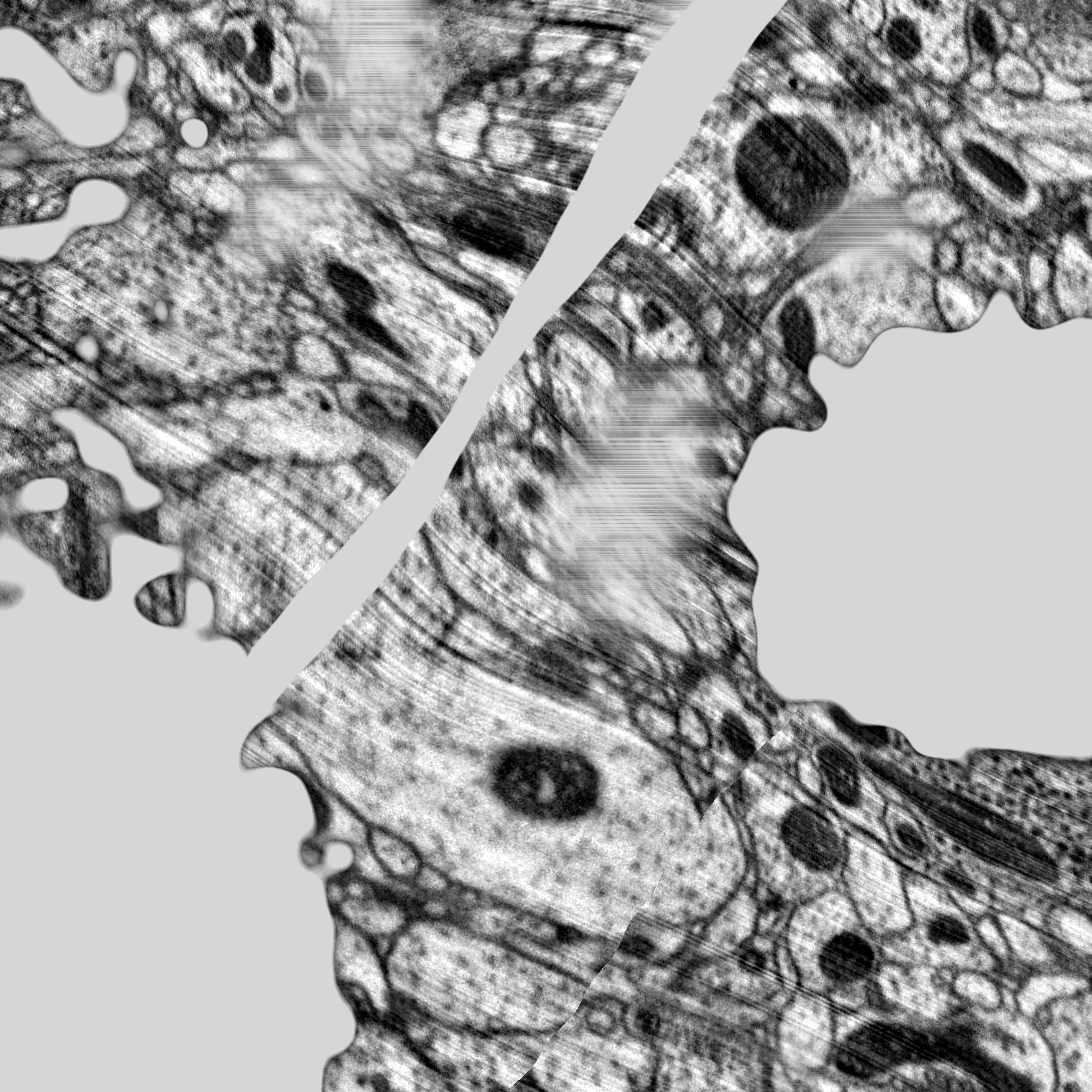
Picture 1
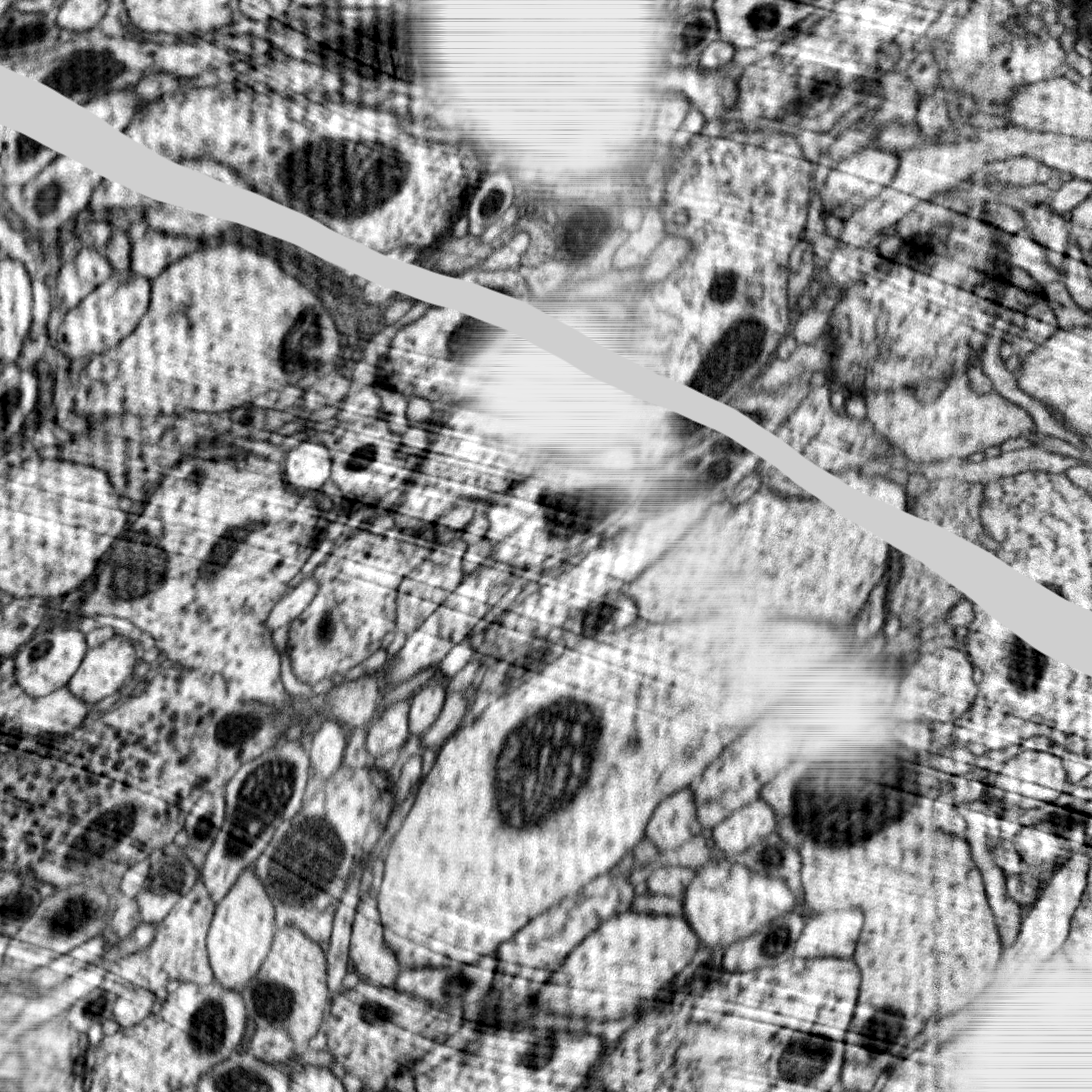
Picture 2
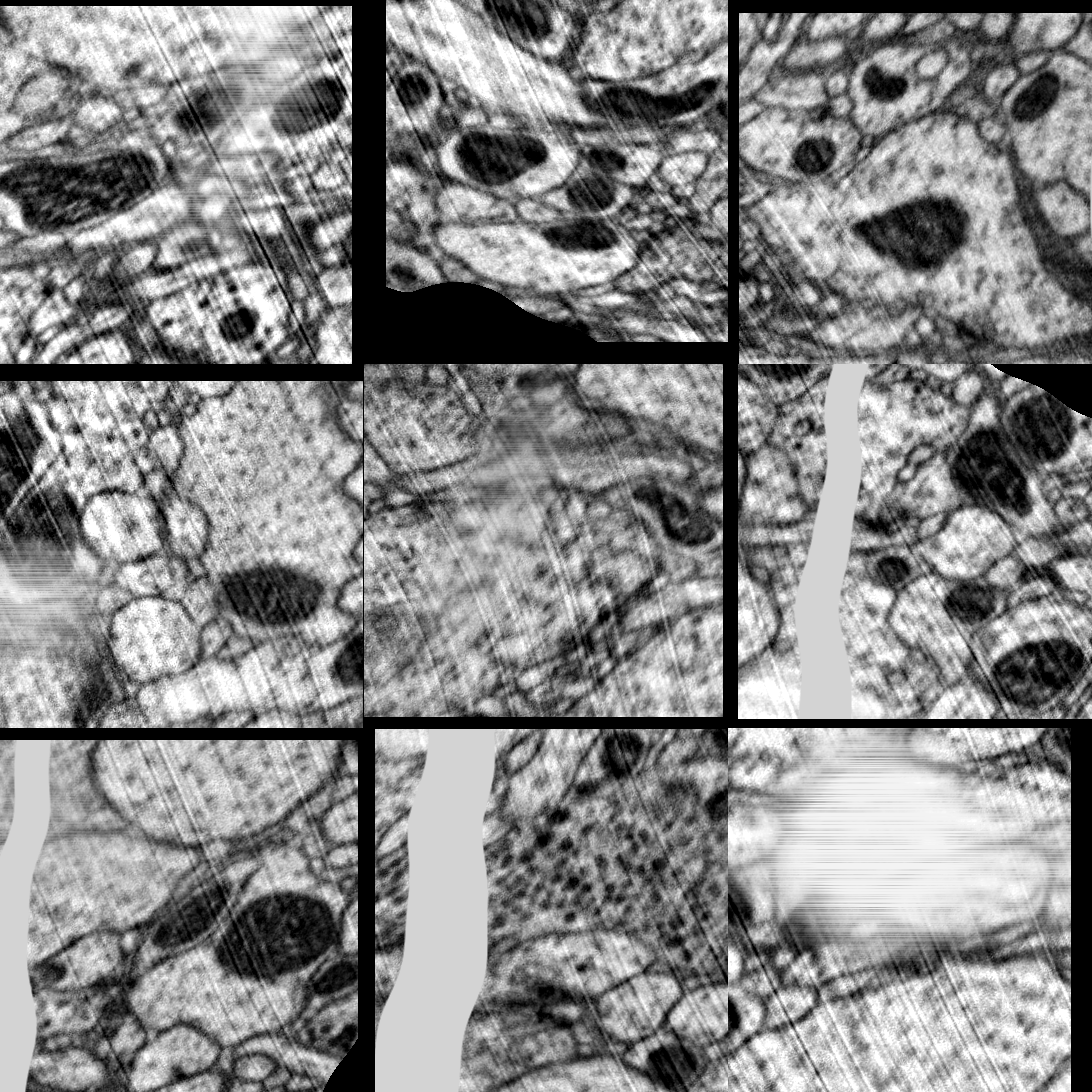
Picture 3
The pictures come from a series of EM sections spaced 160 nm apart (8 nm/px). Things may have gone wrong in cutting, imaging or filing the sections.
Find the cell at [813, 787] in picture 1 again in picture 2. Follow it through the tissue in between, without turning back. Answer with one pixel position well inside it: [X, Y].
[325, 748]

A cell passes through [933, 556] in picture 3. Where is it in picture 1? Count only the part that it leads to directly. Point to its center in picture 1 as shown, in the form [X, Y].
[806, 1029]

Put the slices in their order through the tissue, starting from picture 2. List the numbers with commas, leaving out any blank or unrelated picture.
2, 1, 3

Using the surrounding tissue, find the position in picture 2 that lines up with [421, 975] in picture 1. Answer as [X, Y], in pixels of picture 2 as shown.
[661, 947]

